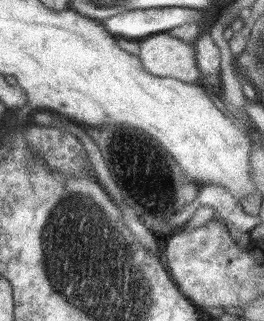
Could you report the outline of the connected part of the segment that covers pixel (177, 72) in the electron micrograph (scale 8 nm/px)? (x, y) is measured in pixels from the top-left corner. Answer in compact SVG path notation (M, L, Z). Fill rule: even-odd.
M167 33L149 35L139 41L142 66L158 77L171 77L191 83L200 82L196 48Z

